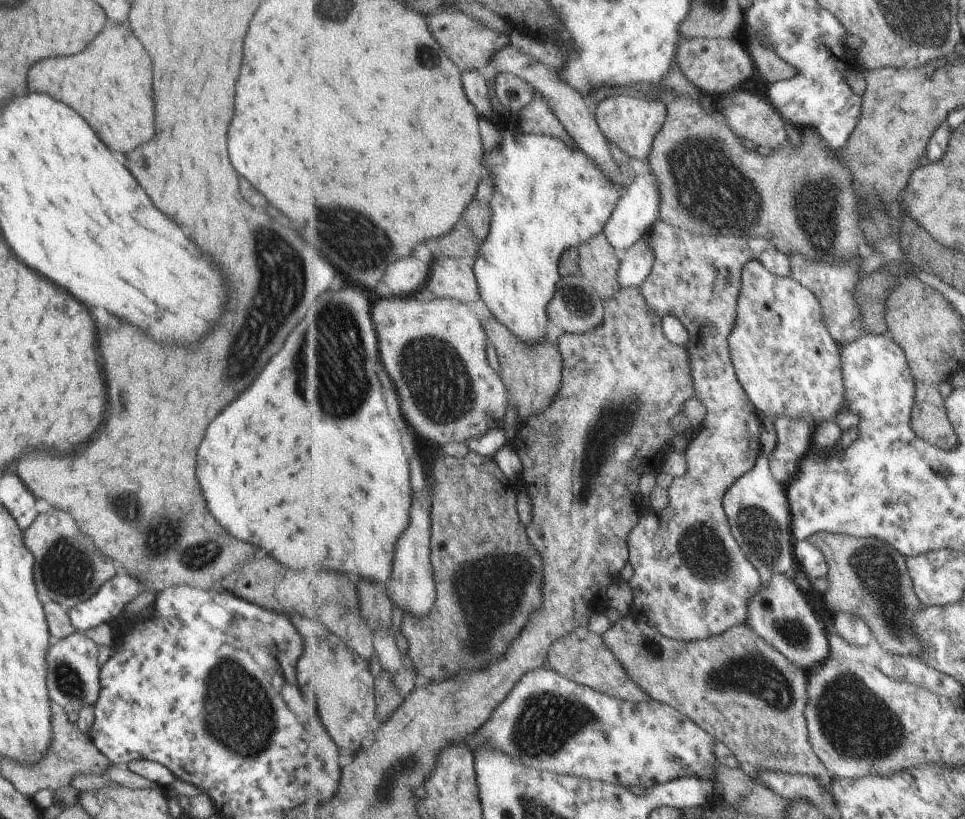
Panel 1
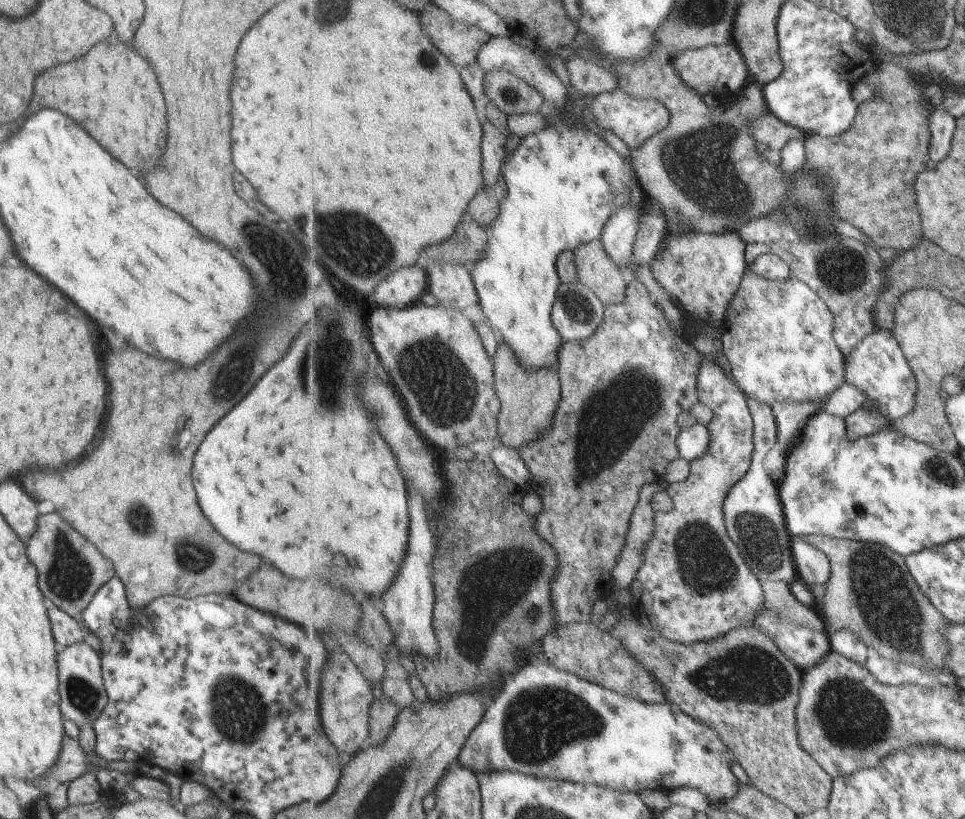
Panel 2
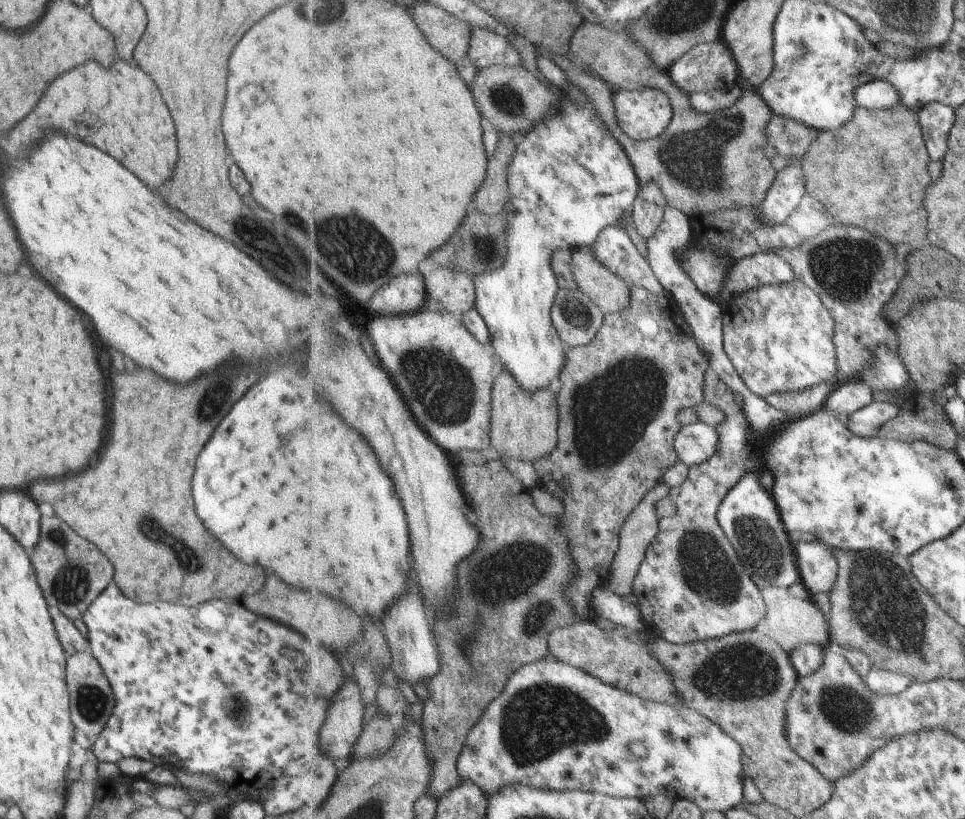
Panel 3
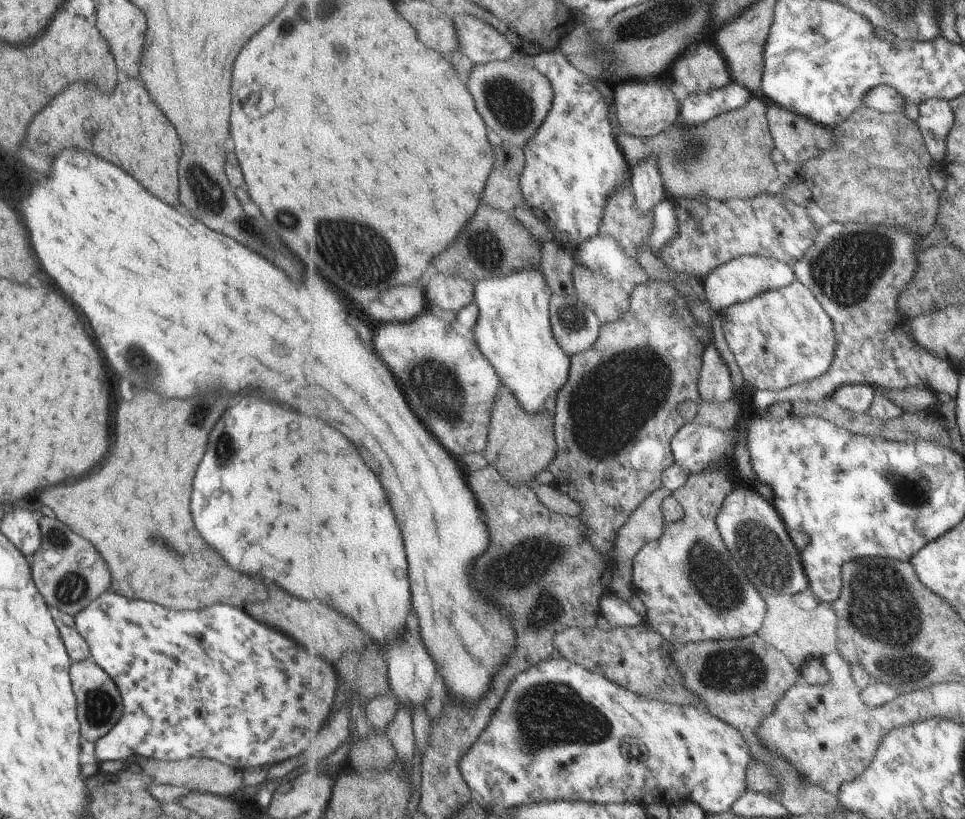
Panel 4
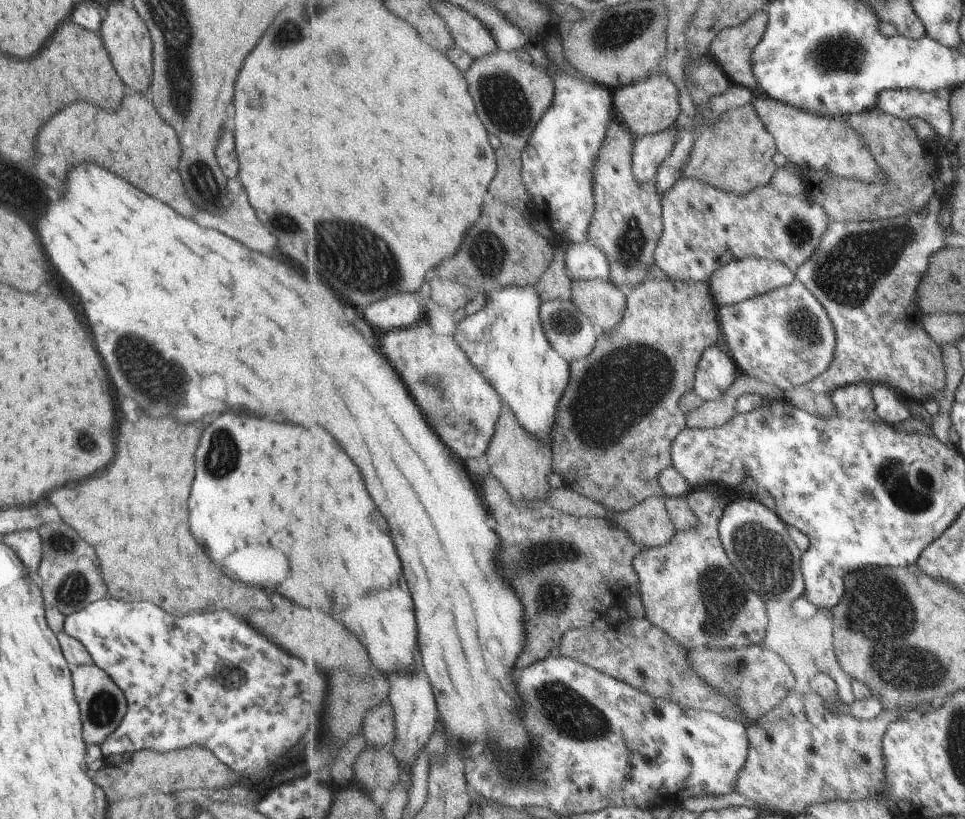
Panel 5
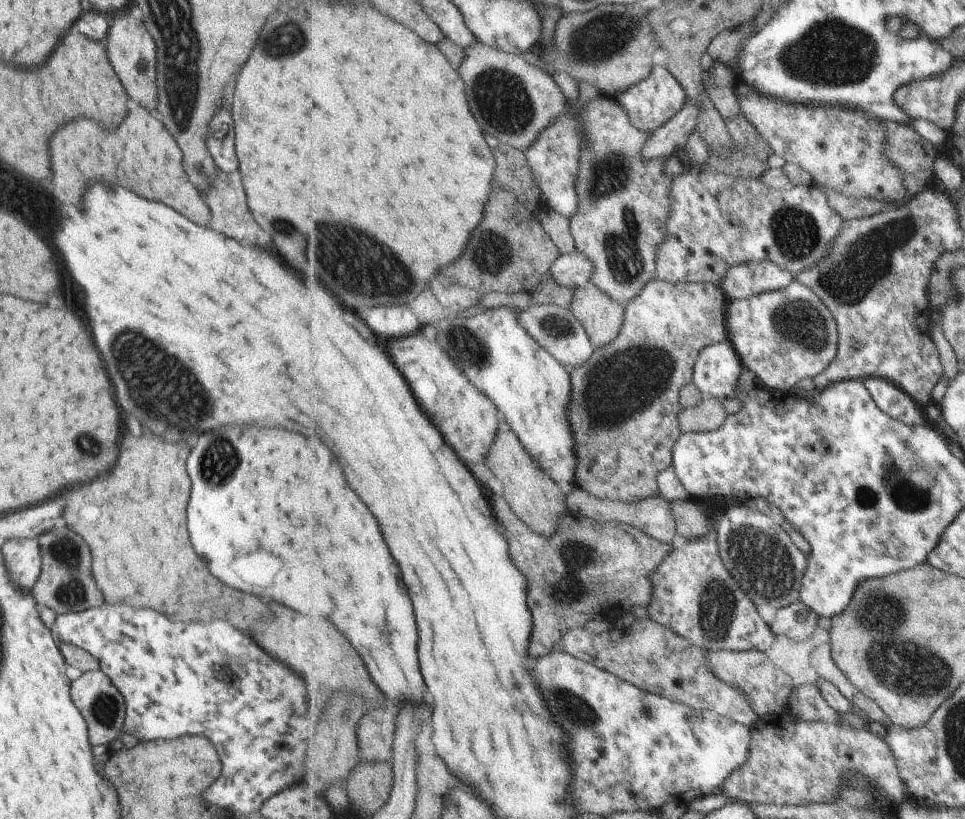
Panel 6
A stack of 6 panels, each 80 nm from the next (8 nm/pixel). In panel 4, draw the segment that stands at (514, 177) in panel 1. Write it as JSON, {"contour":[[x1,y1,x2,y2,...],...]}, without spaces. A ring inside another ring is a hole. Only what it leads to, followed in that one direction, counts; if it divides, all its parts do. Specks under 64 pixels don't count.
{"contour":[[559,48,542,49,532,61,539,72,551,81,554,103,537,134,523,148,526,163,520,185,526,207,549,227,554,240,578,246,599,234,603,215,606,214,606,202,614,197,615,191,631,183,631,169,617,145,610,102,592,79,581,72],[528,265,527,269,514,271,513,274,481,281,475,290,475,302,479,313,474,324,473,340,482,351,482,355,494,365,502,384,510,388,524,410,532,415,551,410,555,398,570,379,571,357,554,336,550,317,553,294,550,288,542,268,538,265]]}

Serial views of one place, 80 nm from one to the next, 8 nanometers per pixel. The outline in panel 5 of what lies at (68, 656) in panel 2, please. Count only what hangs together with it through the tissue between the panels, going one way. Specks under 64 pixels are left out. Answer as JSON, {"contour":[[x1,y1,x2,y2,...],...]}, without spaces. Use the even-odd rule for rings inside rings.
{"contour":[[83,665,74,669,70,673,70,679,74,699,82,716,82,739,85,745,99,745,119,726,126,711,126,700,98,666]]}

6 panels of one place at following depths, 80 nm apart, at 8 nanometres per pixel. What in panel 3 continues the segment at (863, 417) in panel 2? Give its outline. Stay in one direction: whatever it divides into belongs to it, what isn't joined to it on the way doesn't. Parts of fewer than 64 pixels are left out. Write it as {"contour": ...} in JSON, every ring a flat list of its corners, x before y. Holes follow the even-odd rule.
{"contour":[[884,398,877,399,869,406,850,414,847,418,847,428,861,437,872,437,875,436,873,432,881,424,893,420,901,410,902,406,895,401,887,402]]}

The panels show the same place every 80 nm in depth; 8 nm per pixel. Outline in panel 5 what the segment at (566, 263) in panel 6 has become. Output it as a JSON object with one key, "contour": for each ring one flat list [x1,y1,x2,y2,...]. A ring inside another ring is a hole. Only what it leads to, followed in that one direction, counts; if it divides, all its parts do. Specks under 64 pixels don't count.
{"contour":[[589,242,571,244,563,260,572,282,606,282,610,277,608,256]]}

